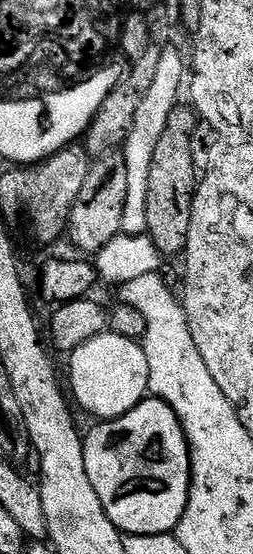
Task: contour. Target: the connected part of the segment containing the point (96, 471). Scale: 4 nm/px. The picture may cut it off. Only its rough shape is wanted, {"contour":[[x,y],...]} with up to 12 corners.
{"contour":[[160,398],[83,435],[125,536],[172,534],[192,458]]}

